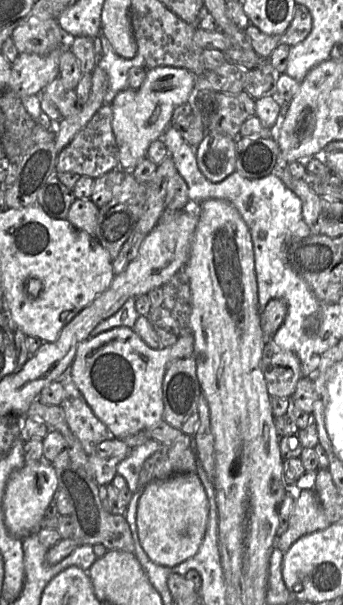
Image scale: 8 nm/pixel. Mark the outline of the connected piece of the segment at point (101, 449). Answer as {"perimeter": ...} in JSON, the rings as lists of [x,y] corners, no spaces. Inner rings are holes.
{"perimeter":[[[109,437],[88,456],[88,465],[100,487],[109,486],[115,477],[117,465],[130,453],[130,448],[120,439]]]}

